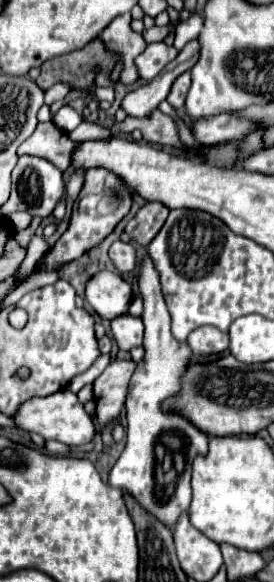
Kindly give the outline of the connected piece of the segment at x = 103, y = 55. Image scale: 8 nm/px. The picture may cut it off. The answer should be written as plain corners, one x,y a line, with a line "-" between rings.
94,39
78,51
48,59
40,67
42,73
36,79
36,83
44,91
60,81
66,81
72,87
84,89
94,83
98,69
102,73
110,73
114,69
114,63
116,63
116,53
108,51
102,39

